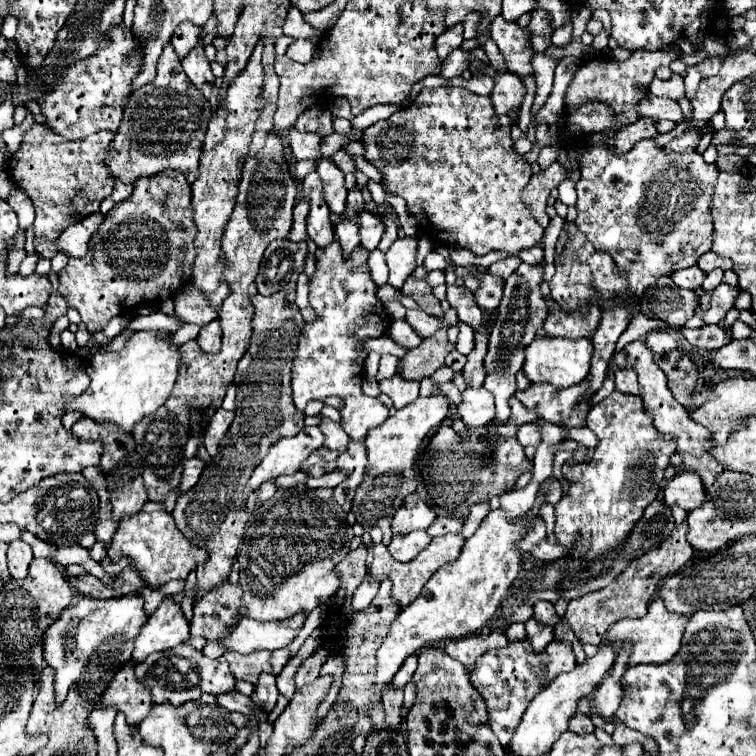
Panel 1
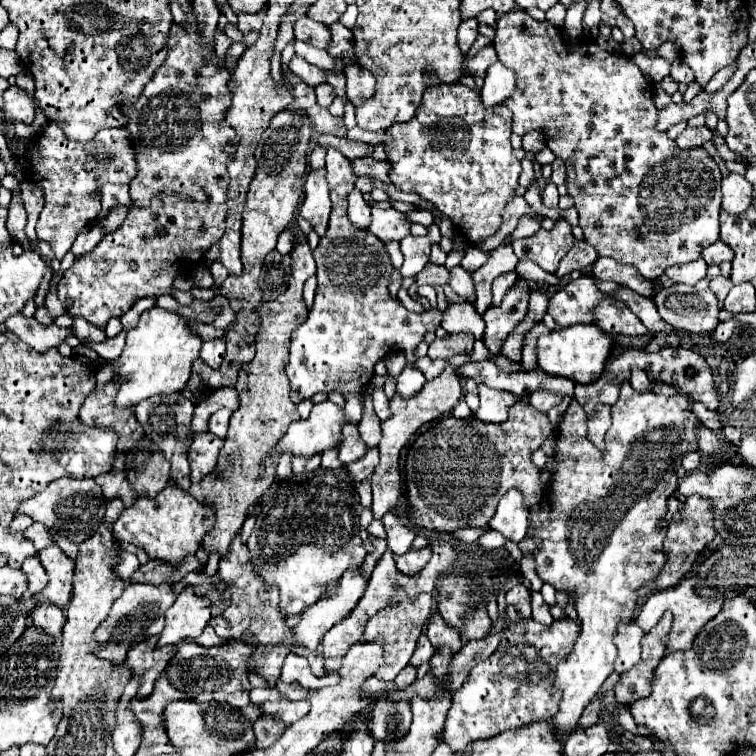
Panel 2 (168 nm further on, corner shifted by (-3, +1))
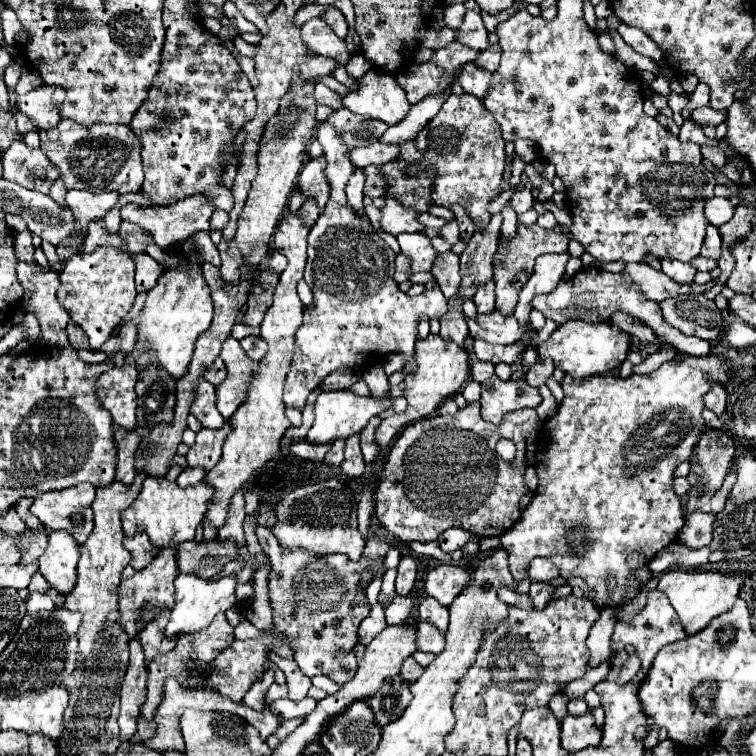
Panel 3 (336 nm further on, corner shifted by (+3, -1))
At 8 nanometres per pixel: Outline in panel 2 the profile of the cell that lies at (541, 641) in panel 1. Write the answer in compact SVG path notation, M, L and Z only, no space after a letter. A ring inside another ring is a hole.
M532 591L532 619L542 625L550 625L554 621L550 615L550 607L544 603L542 595L536 591Z

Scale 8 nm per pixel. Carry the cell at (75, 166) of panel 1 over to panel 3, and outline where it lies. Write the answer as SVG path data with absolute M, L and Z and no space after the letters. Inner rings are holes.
M64 119L58 127L40 131L40 149L46 157L62 171L62 177L52 185L50 197L64 203L64 193L68 189L88 189L136 193L142 187L142 161L140 161L140 141L128 125L80 125L72 119Z

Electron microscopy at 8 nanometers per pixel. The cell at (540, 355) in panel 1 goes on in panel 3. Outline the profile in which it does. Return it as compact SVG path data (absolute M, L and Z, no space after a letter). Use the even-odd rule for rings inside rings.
M568 321L538 345L540 359L552 359L556 369L570 373L576 379L590 377L592 373L600 375L610 373L626 359L628 349L630 349L630 337L622 329L610 323L588 325L586 321Z

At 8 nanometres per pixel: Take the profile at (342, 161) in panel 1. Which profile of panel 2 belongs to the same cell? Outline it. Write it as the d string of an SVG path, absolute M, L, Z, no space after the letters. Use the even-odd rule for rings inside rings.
M362 157L362 159L354 159L352 161L352 169L358 177L378 177L382 181L390 181L388 179L388 171L390 165L386 161L378 161L378 159L370 159L370 157Z

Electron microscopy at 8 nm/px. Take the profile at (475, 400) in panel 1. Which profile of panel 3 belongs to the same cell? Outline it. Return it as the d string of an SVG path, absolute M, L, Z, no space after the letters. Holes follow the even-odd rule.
M492 375L482 383L482 417L488 423L500 423L504 413L538 407L542 401L538 389L530 387L526 381L500 381Z

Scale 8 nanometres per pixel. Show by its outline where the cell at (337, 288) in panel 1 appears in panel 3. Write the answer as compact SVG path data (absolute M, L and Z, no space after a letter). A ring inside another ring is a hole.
M330 123L318 125L316 139L324 147L324 157L328 161L326 177L332 185L332 193L324 213L308 235L304 281L314 293L314 303L304 309L304 323L296 331L296 351L284 385L286 407L300 411L308 395L336 369L354 367L364 371L382 361L388 353L402 353L406 357L404 369L412 371L418 317L442 317L448 311L448 301L438 286L418 297L408 297L400 291L394 281L396 253L374 231L370 221L356 215L346 201L344 187L354 169L348 147Z

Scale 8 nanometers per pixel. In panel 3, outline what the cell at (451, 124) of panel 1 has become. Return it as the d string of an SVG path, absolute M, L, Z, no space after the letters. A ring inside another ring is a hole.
M450 95L438 115L416 137L416 147L424 153L424 165L438 173L434 179L432 201L444 207L462 203L478 229L484 229L490 221L488 205L500 193L506 159L504 139L492 113L484 109L478 97Z

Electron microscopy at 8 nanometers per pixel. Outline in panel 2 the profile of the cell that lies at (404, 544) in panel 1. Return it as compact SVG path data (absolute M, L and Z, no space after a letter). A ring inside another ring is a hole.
M422 547L422 549L410 549L402 555L394 555L394 561L396 561L396 567L400 573L414 575L424 569L424 565L430 561L430 557L432 557L432 549Z

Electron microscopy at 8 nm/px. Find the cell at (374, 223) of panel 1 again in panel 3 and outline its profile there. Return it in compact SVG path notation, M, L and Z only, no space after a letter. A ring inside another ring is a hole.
M386 197L386 207L382 209L382 227L392 233L420 233L424 231L424 225L418 221L418 211L412 207L404 207L396 197Z

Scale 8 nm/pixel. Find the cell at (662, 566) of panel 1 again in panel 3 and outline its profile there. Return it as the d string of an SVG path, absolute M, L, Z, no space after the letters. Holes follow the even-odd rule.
M708 429L700 435L696 453L700 457L698 463L704 469L704 491L716 493L722 487L734 451L736 451L734 439L722 429Z

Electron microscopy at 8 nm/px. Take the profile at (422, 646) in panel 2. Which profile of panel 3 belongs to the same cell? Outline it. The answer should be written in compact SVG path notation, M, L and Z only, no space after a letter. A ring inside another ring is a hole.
M418 621L418 649L420 651L432 651L432 653L442 653L444 651L444 633L436 629L430 621Z

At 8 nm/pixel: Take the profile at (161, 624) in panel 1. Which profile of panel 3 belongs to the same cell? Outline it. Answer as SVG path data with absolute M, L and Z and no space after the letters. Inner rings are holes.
M180 573L174 579L174 587L176 587L176 601L174 601L170 621L166 625L168 637L206 629L212 623L212 619L216 617L216 613L228 611L232 605L236 605L236 595L234 595L236 575L228 575L218 581L212 581L212 579L200 579L198 575L192 575L192 573L188 573L188 575Z

